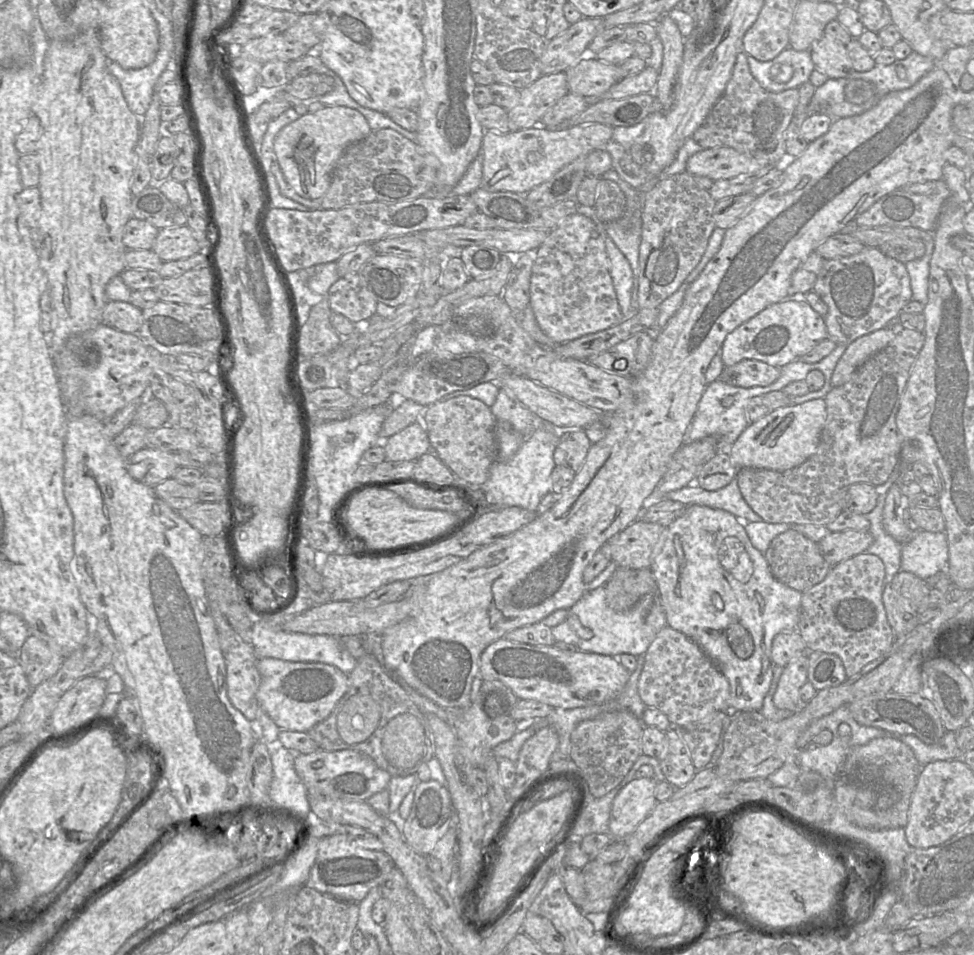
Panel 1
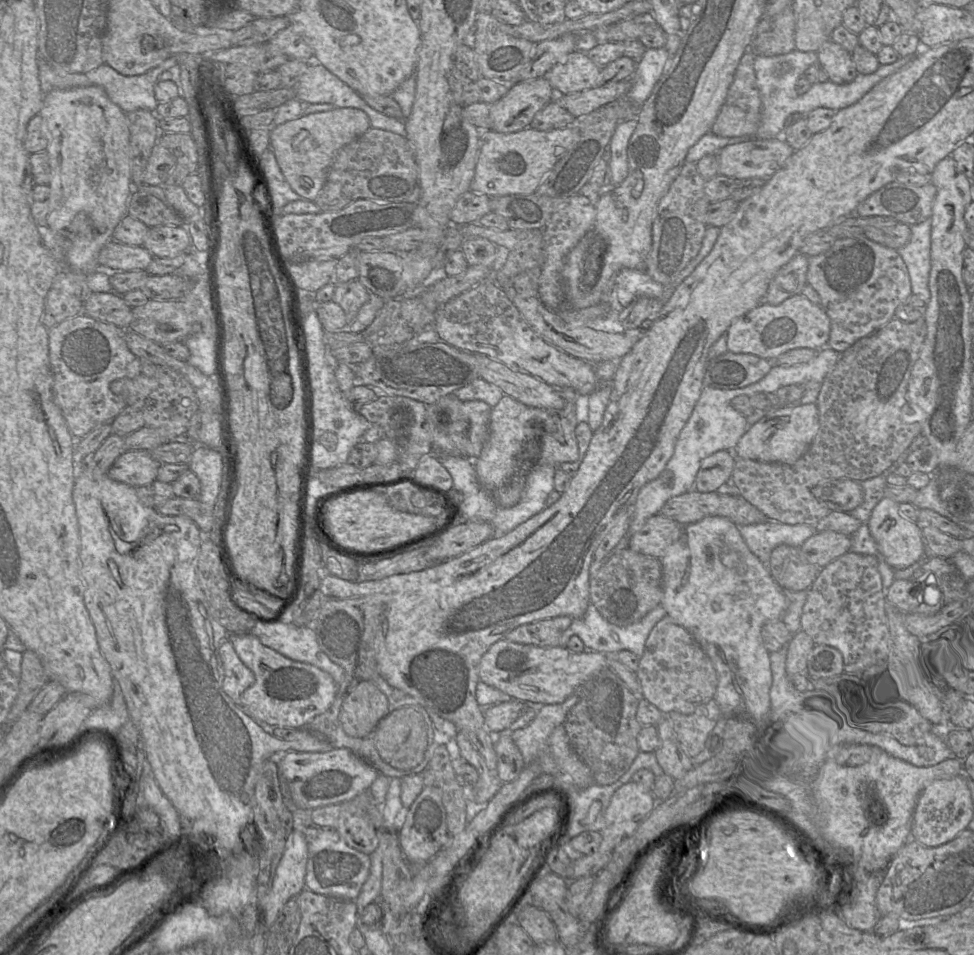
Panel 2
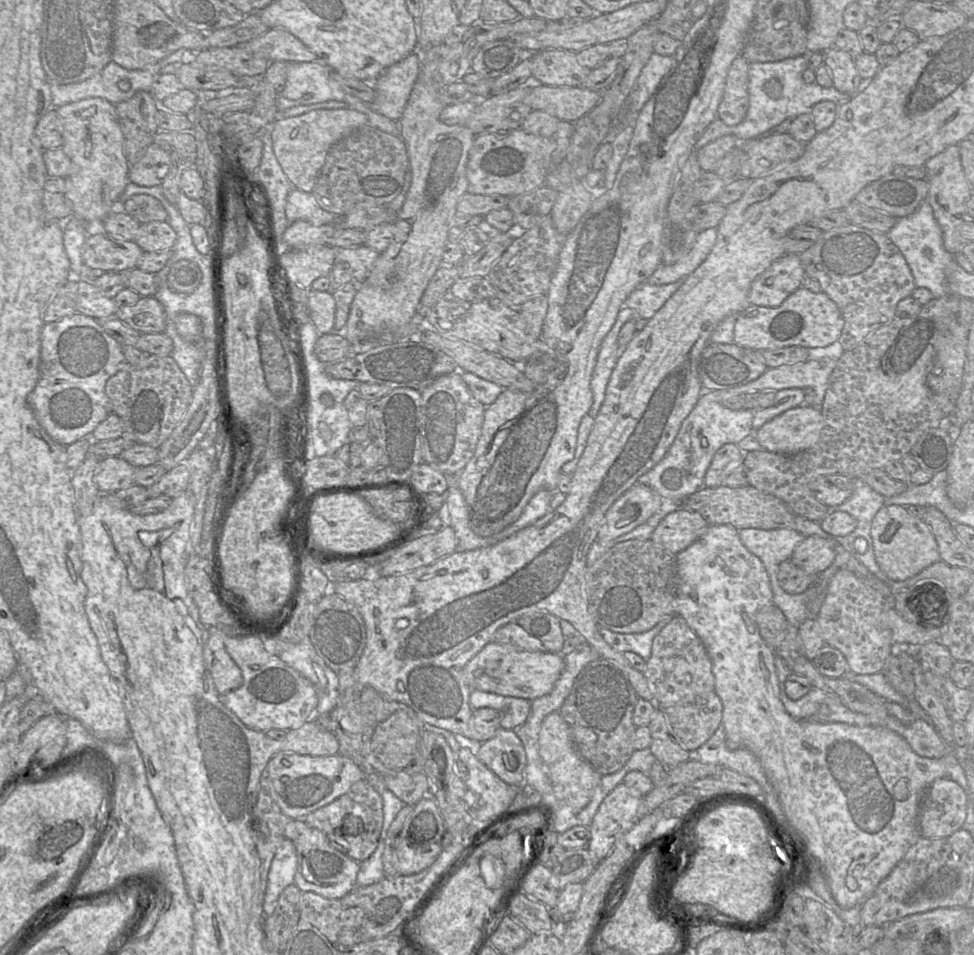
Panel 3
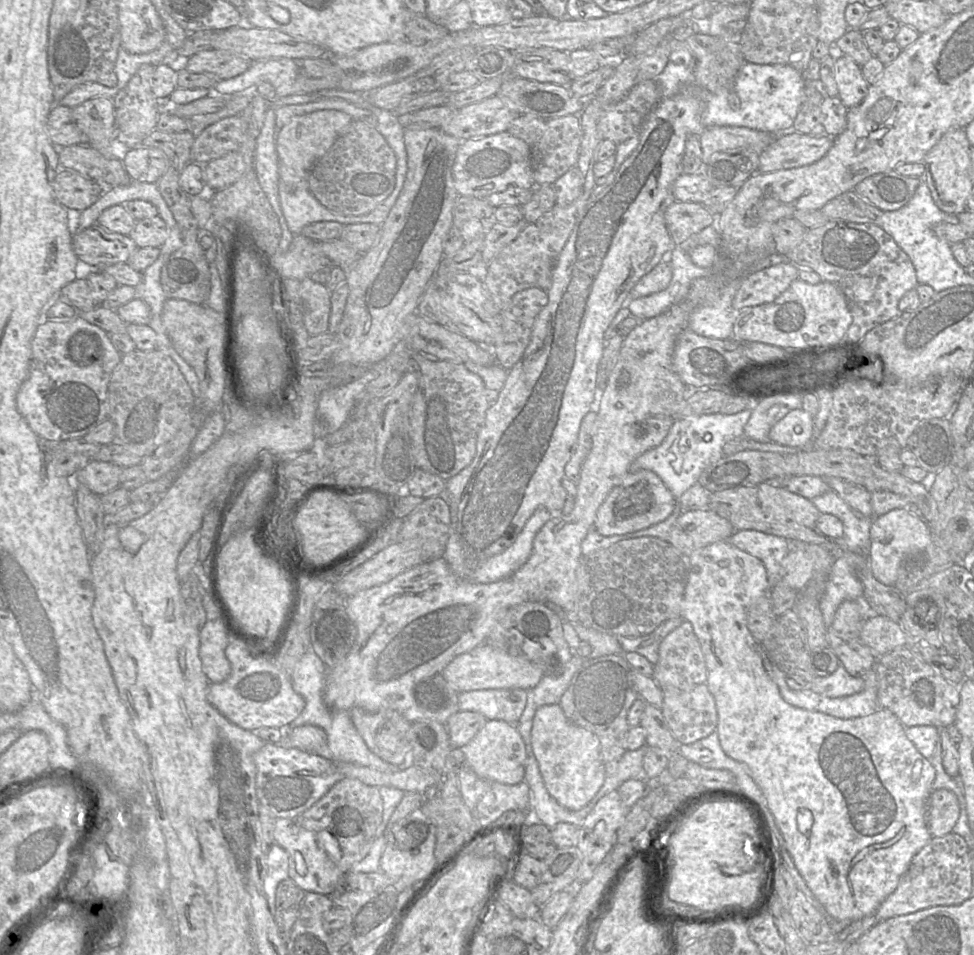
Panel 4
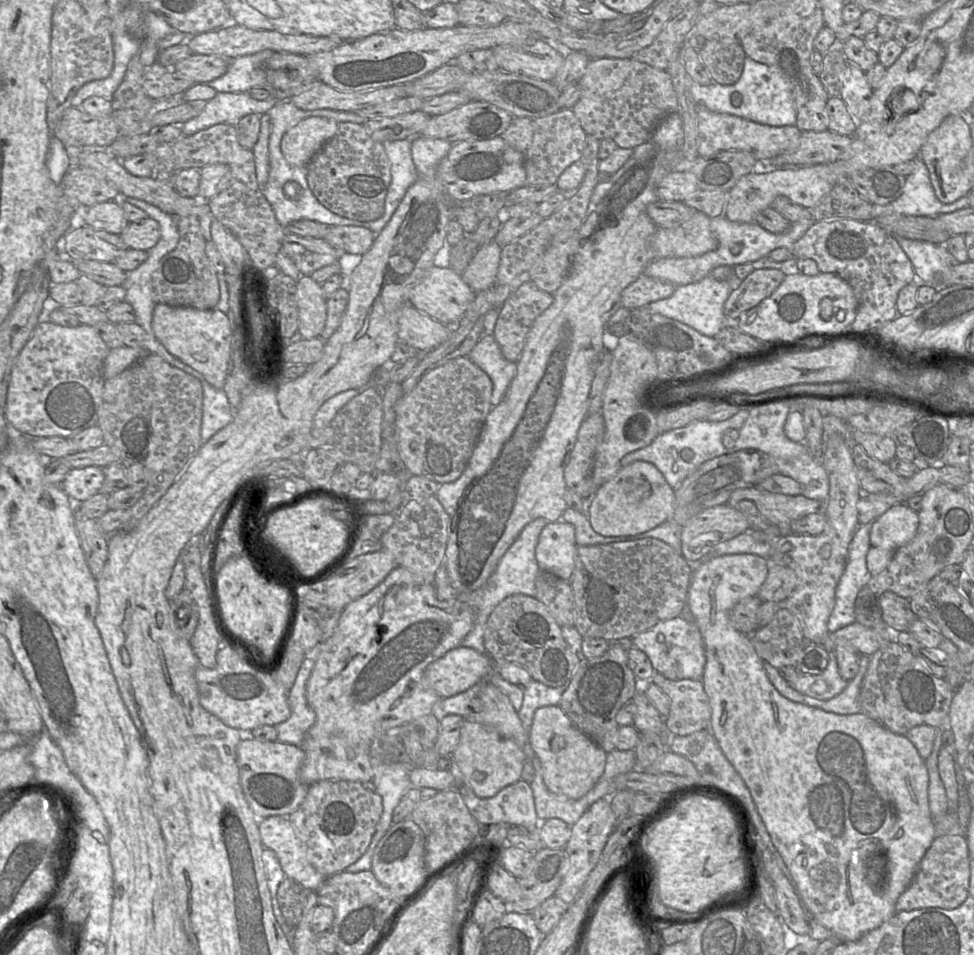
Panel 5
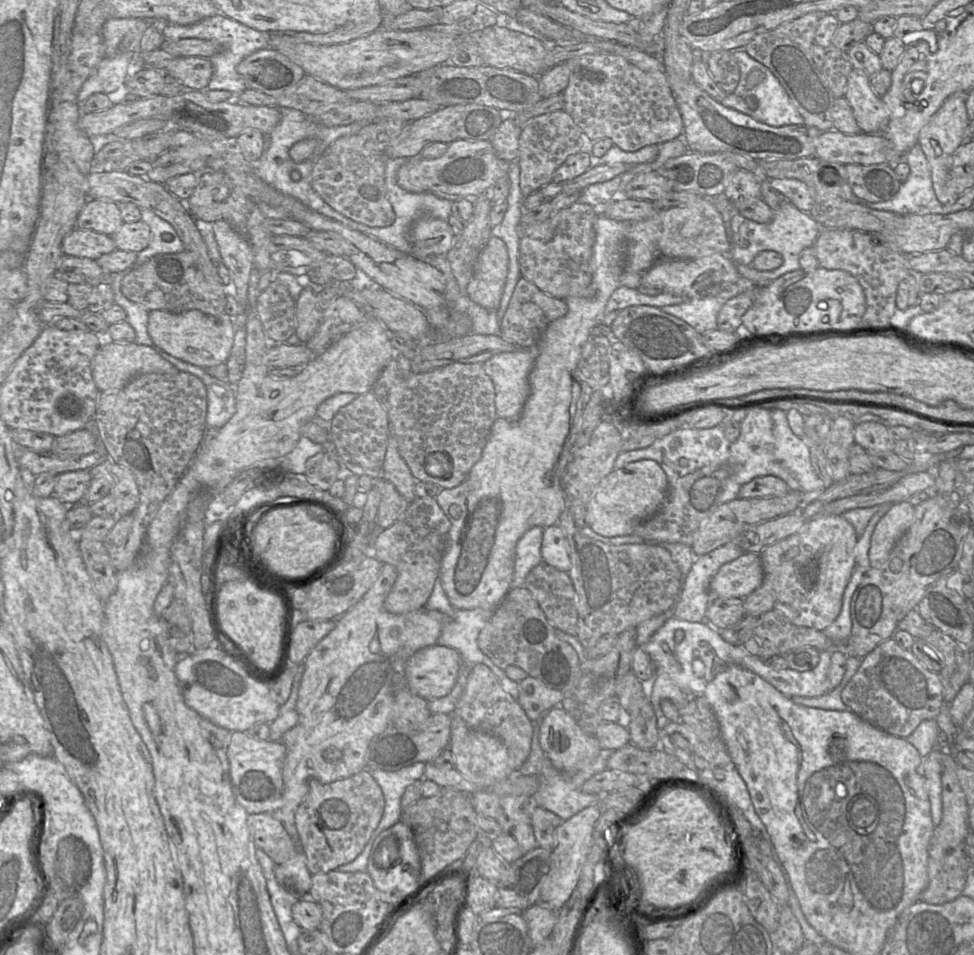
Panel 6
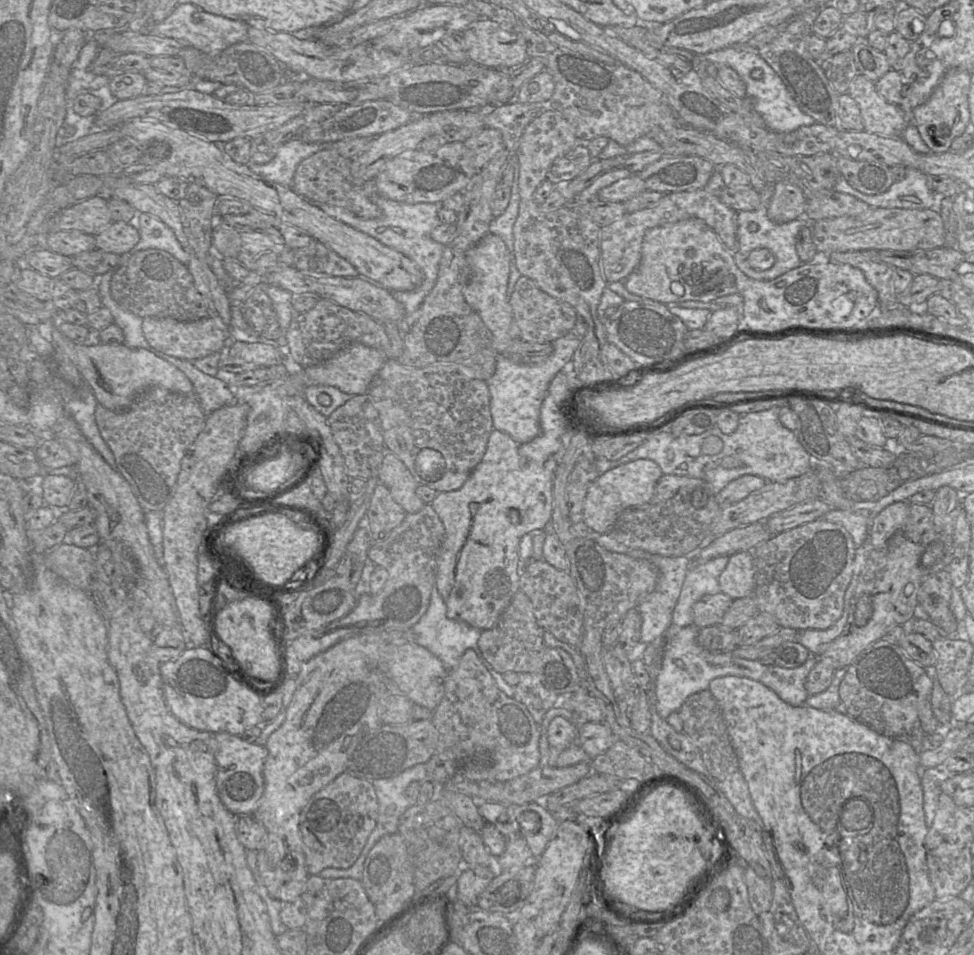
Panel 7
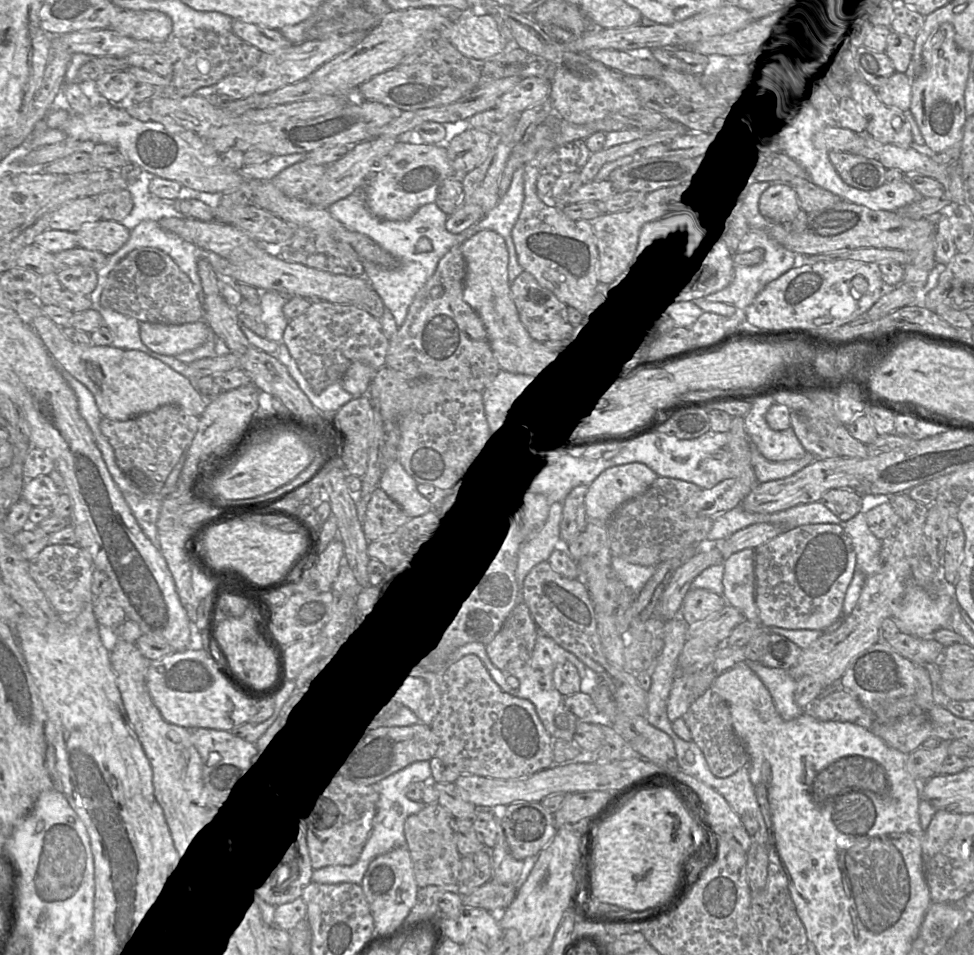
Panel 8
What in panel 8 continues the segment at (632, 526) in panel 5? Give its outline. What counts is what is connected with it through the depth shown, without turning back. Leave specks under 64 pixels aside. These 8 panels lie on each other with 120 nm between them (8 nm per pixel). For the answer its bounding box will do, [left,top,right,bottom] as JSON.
[585,462,657,521]

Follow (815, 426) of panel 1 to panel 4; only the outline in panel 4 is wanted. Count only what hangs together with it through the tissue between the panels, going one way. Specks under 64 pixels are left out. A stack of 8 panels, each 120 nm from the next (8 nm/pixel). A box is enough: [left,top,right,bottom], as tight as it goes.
[769,408,814,448]

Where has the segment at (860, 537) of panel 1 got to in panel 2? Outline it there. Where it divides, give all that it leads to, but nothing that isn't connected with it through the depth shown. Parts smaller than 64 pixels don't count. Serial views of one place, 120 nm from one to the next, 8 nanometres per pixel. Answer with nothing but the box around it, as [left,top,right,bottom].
[800,531,851,568]

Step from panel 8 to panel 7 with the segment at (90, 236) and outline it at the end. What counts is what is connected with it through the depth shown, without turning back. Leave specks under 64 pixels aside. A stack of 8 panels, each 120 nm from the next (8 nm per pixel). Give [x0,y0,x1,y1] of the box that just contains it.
[95,221,140,255]

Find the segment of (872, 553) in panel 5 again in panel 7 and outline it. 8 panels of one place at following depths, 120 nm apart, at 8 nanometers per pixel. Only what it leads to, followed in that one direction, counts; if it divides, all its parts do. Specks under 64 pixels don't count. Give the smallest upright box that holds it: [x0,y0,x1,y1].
[870,501,909,549]

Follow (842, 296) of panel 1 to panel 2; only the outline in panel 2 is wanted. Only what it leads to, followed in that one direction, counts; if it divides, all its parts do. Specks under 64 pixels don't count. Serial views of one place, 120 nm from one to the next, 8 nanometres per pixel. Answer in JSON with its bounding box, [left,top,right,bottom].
[807,236,912,353]

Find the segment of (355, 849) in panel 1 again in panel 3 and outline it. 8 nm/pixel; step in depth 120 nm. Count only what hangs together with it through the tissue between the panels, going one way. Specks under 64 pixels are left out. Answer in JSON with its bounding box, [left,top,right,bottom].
[284,819,360,899]

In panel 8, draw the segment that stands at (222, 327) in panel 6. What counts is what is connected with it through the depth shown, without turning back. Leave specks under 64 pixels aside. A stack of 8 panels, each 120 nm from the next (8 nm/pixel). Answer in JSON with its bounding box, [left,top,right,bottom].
[140,320,210,356]

